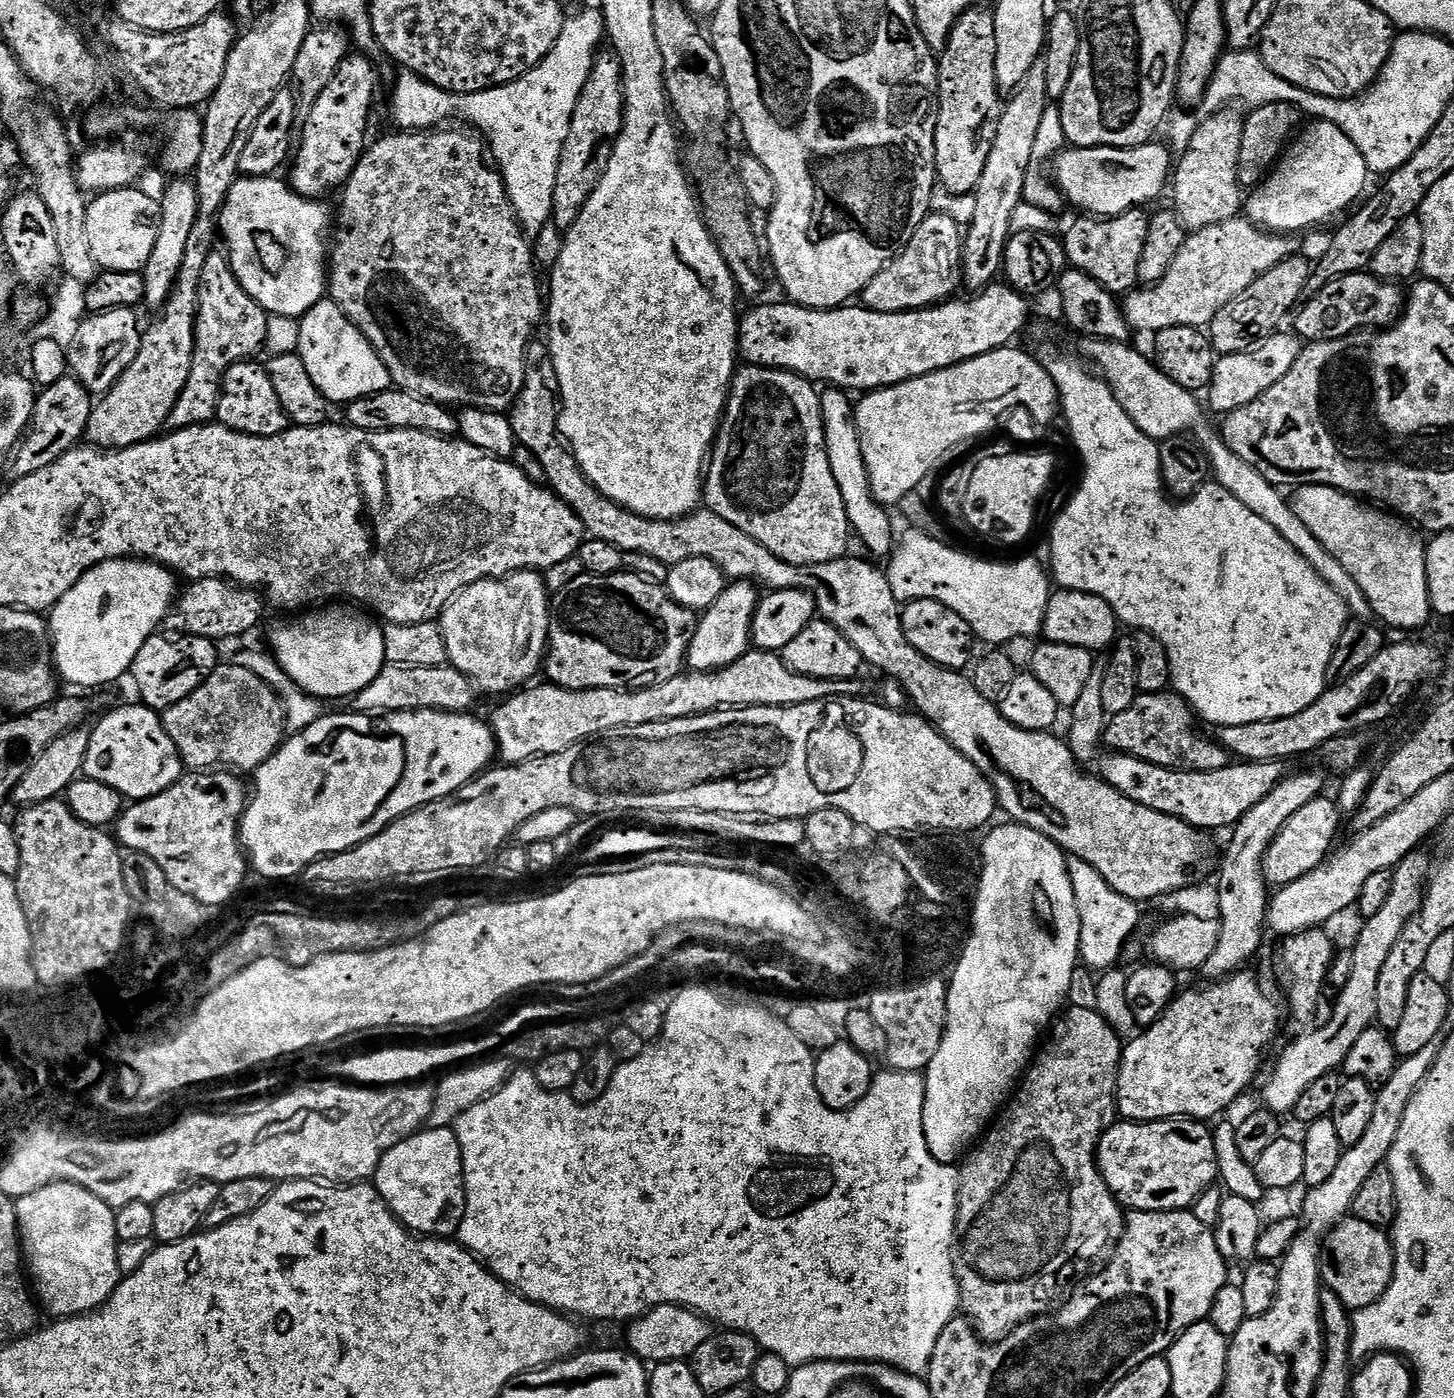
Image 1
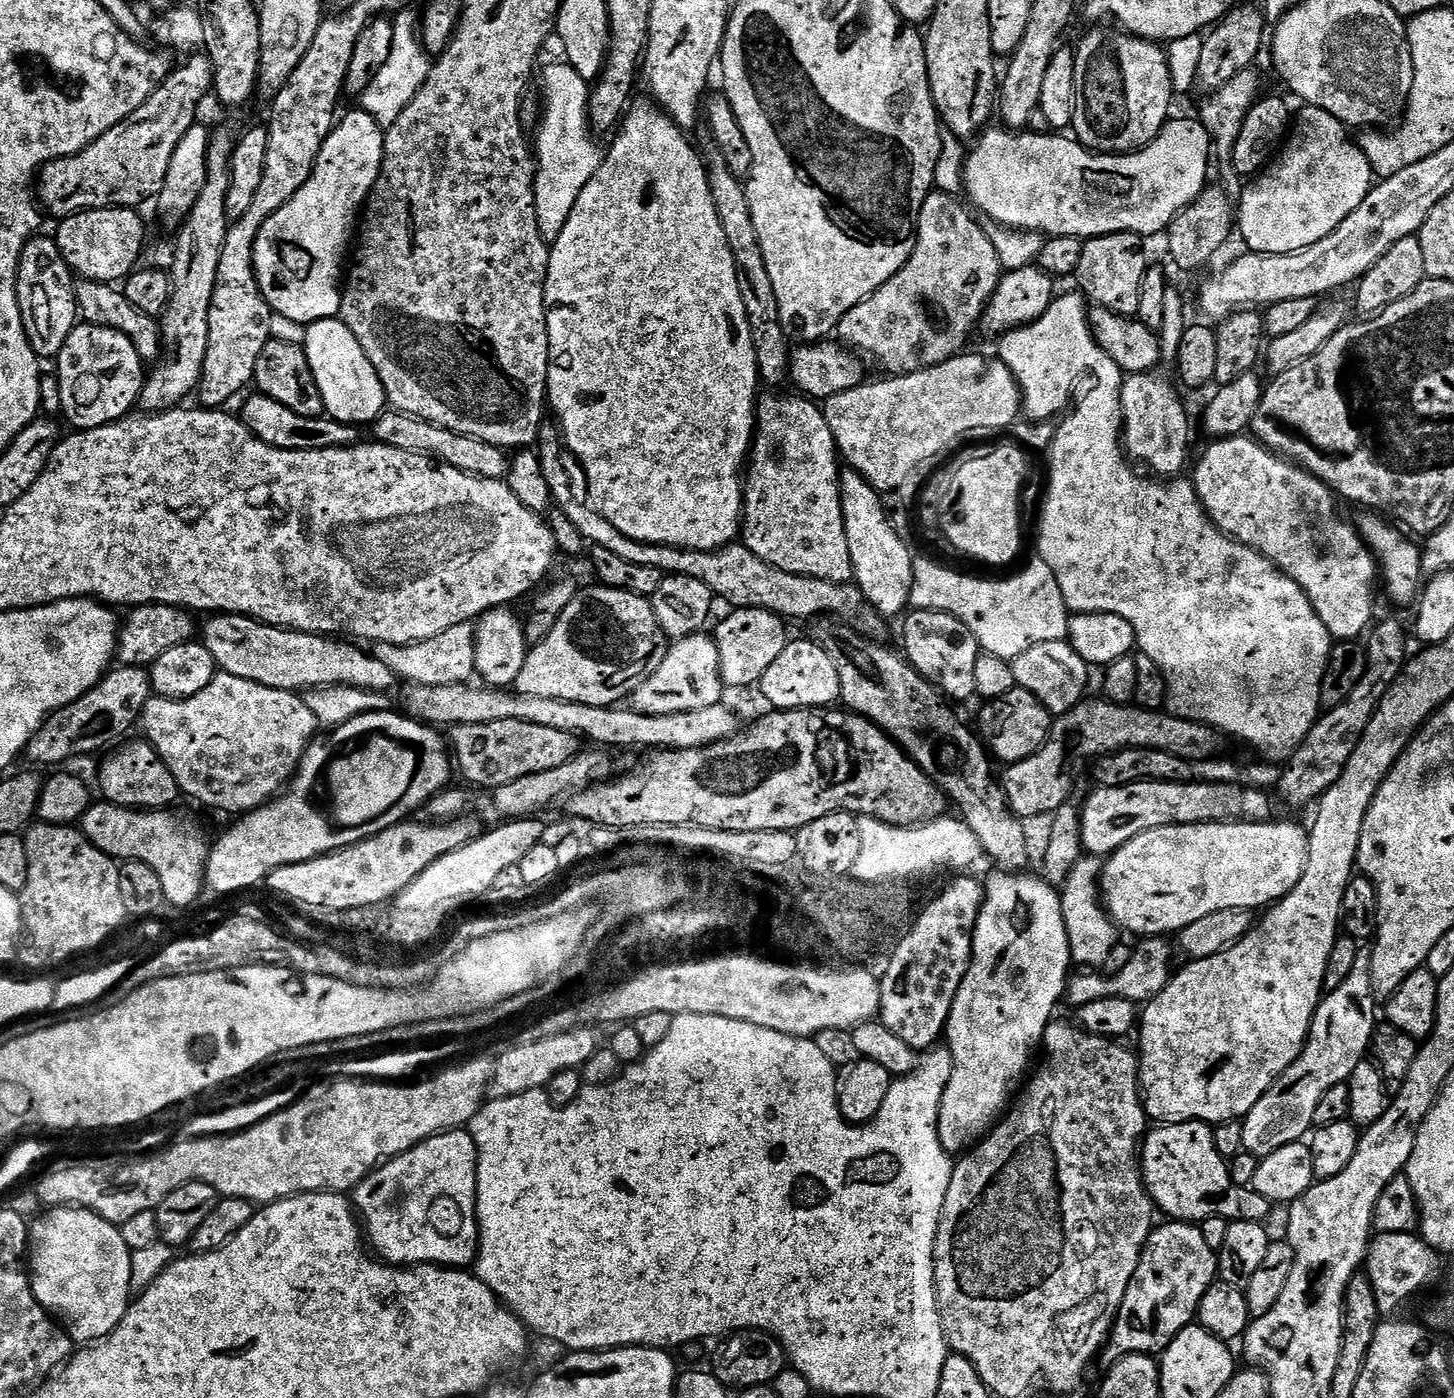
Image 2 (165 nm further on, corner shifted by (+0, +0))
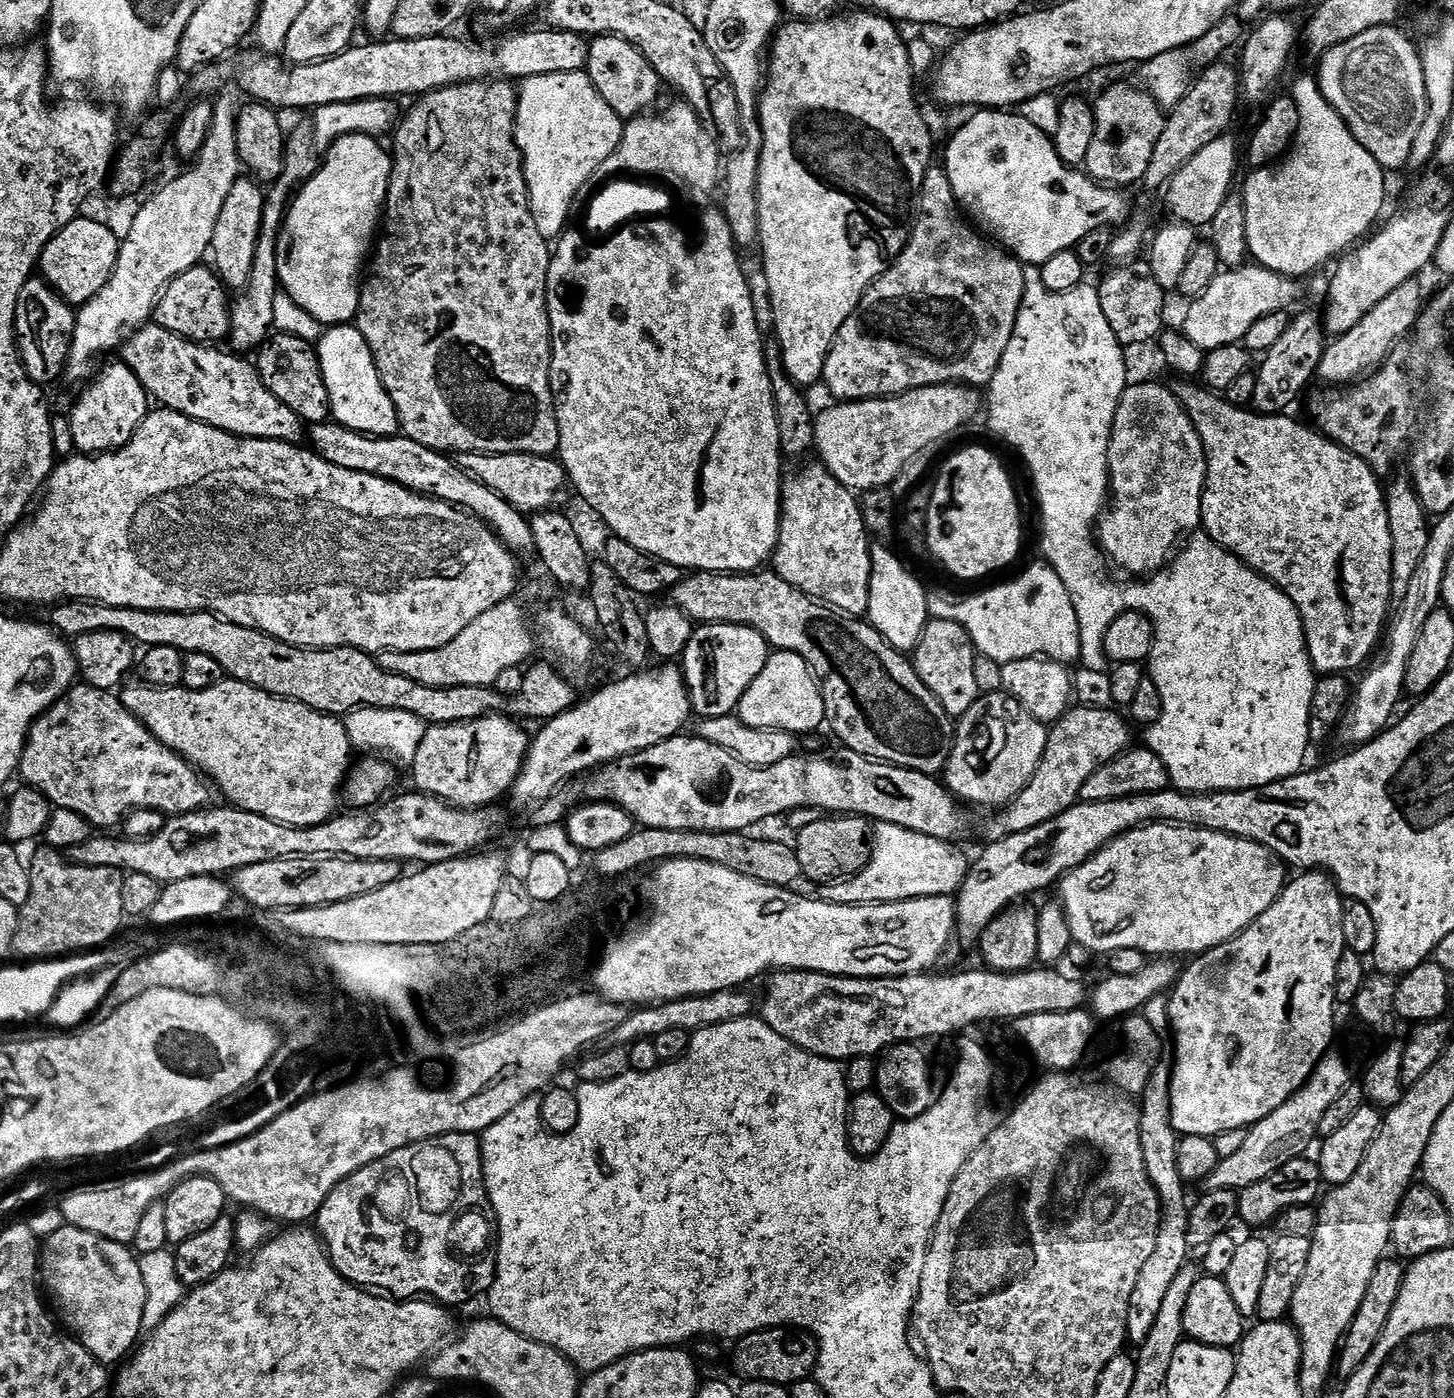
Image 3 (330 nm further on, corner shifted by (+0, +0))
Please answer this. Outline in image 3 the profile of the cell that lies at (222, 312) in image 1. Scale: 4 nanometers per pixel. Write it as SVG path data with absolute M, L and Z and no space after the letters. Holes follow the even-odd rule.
M304 122L287 133L284 141L284 169L282 174L266 192L262 226L258 234L258 246L254 254L254 266L250 272L247 286L235 297L231 305L232 321L230 322L230 344L237 353L248 354L248 351L259 349L269 339L270 329L274 322L274 298L278 291L278 254L276 241L281 239L284 217L288 215L290 201L294 193L305 181L315 174L322 163L318 151L316 135L312 132L311 123ZM317 152L317 153L316 153ZM236 347L236 348L235 348Z

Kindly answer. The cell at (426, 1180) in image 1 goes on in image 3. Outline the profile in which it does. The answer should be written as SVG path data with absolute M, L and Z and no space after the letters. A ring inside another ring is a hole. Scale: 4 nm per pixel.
M451 1132L445 1136L436 1136L432 1140L423 1140L421 1144L407 1144L405 1148L394 1150L386 1154L386 1158L367 1164L362 1170L350 1174L338 1187L322 1202L320 1213L314 1221L322 1243L332 1259L333 1266L352 1284L359 1284L365 1290L375 1290L380 1294L387 1294L401 1302L413 1298L431 1298L445 1306L452 1304L468 1304L475 1296L483 1297L492 1289L496 1277L496 1254L494 1248L494 1233L497 1231L496 1212L488 1197L484 1185L484 1167L480 1157L480 1141L470 1132Z

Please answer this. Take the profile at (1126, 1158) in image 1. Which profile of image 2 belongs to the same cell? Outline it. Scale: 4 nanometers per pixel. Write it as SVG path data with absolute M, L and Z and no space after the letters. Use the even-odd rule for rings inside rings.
M1191 1120L1190 1122L1182 1122L1181 1124L1162 1124L1152 1129L1145 1135L1142 1141L1142 1147L1138 1153L1138 1163L1140 1166L1141 1173L1144 1177L1144 1186L1148 1189L1149 1196L1152 1197L1153 1205L1157 1209L1160 1208L1165 1212L1167 1219L1172 1222L1202 1222L1206 1218L1210 1218L1211 1216L1220 1216L1222 1219L1226 1221L1234 1221L1241 1220L1242 1222L1254 1222L1255 1224L1267 1221L1267 1216L1274 1211L1274 1205L1271 1200L1267 1200L1266 1198L1262 1198L1262 1194L1258 1194L1254 1191L1251 1186L1246 1188L1240 1188L1236 1184L1232 1182L1232 1173L1230 1171L1229 1161L1226 1159L1224 1155L1220 1153L1218 1150L1218 1146L1216 1145L1216 1138L1213 1132L1213 1129L1209 1127L1209 1125L1205 1124L1202 1120Z

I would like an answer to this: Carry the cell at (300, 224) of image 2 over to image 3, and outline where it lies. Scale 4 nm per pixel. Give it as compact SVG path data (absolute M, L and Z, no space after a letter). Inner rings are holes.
M350 134L334 141L315 174L305 181L291 201L282 229L286 239L276 241L279 287L321 326L339 326L356 319L360 305L362 269L369 259L370 249L377 239L386 212L388 183L392 177L393 157L389 149L387 152L380 143L377 137L362 134Z

